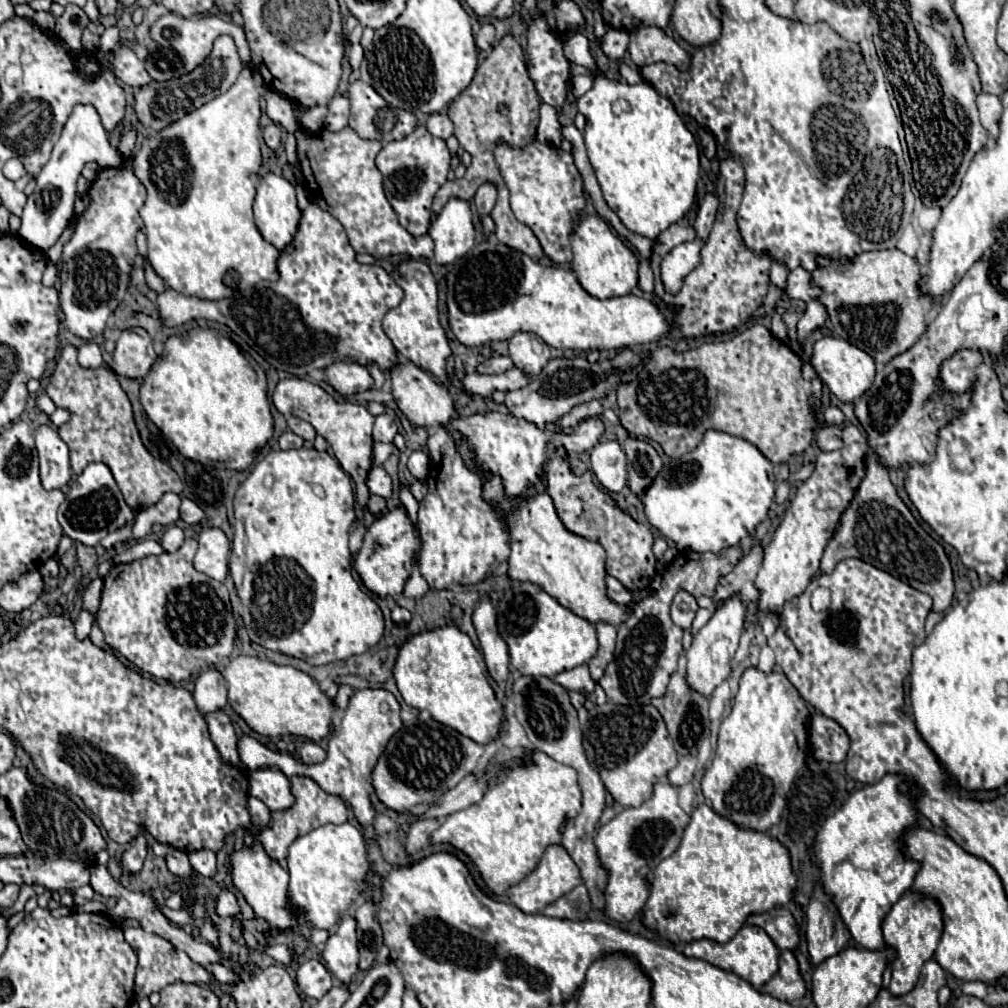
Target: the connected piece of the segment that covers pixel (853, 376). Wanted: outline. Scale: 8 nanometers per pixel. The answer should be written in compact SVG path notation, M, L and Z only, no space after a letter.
M823 337L813 345L813 353L811 353L811 365L817 371L819 379L829 387L829 391L845 401L851 403L857 397L863 395L863 391L867 391L867 387L871 387L873 379L875 379L875 361L871 359L871 355L867 355L865 351L857 349L855 345L847 343L841 337Z

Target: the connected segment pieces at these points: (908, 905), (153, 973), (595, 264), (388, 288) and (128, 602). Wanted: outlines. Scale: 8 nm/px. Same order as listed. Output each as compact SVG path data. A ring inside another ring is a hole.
M909 891L891 907L891 911L887 913L887 917L883 921L883 939L895 951L893 979L889 985L891 995L895 995L895 997L907 995L917 985L923 963L933 957L933 953L939 945L941 929L943 929L941 911L939 911L937 903L931 899L925 899L925 897Z
M125 927L125 941L137 951L139 965L135 975L135 995L137 999L149 997L153 991L161 991L171 983L195 983L195 985L209 985L211 975L197 963L193 963L185 951L177 951L169 941L167 947L157 947L157 935L145 933L143 929Z
M583 215L573 239L573 273L577 275L581 287L597 297L597 299L609 299L619 295L629 295L631 289L637 287L637 257L629 249L629 245L599 217L599 215Z
M315 203L307 211L303 211L299 231L293 237L293 241L281 251L277 269L281 275L279 281L257 283L255 287L247 289L243 295L221 301L203 301L203 299L187 297L167 287L163 293L157 295L155 301L159 309L159 317L167 327L177 327L195 319L225 323L277 371L287 371L297 377L305 377L311 369L323 369L331 365L333 359L353 361L363 367L377 363L385 375L389 375L391 369L399 365L397 351L391 339L385 335L381 321L389 309L401 303L403 289L391 279L391 275L385 269L377 265L361 265L355 261L355 251L349 245L345 229L333 215L329 215Z
M185 539L185 543L175 553L151 555L147 559L137 559L135 563L115 565L103 579L101 605L97 613L97 625L105 635L105 641L135 665L141 673L149 673L155 679L169 683L189 681L211 667L227 661L235 641L235 621L231 613L227 587L193 567L193 557L197 551L195 539Z

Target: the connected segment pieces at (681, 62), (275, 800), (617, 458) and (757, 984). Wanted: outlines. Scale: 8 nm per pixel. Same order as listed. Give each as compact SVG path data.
M653 25L637 27L637 29L629 31L629 39L631 39L631 43L629 43L631 61L637 67L665 61L665 63L675 63L679 69L683 69L689 63L687 51L683 51L673 41L673 37L669 37L659 27L653 27Z
M257 769L249 775L249 795L261 799L271 811L291 807L289 779L279 769Z
M601 441L591 451L591 467L599 483L611 491L619 493L627 483L627 459L617 441Z
M743 925L729 943L715 943L709 939L687 943L683 953L693 959L703 959L723 971L731 971L731 973L739 975L741 979L749 981L755 989L761 989L777 973L779 951L777 951L775 943L769 939L769 935L761 927L755 927L755 925Z

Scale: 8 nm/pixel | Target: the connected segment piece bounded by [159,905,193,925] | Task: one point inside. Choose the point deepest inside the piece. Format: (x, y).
(180, 917)

